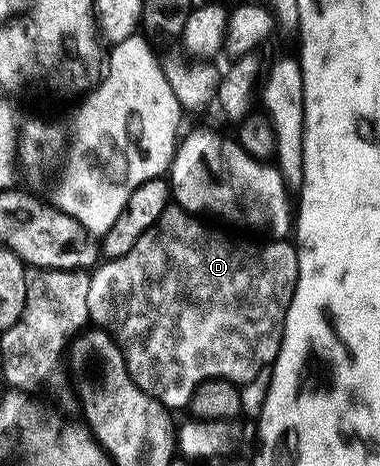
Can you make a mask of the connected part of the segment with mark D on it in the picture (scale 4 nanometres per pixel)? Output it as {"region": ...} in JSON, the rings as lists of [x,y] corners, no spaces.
{"region":[[[170,205],[158,220],[142,237],[138,237],[134,249],[130,253],[122,253],[122,257],[101,262],[91,272],[90,294],[88,310],[89,320],[97,328],[107,329],[124,350],[124,360],[133,381],[146,393],[150,393],[160,403],[169,409],[175,407],[187,408],[192,401],[196,386],[208,379],[228,379],[231,383],[243,385],[249,383],[262,370],[271,368],[276,361],[276,354],[280,351],[284,336],[284,322],[286,313],[290,309],[290,301],[294,297],[294,289],[298,281],[298,253],[295,246],[288,241],[260,241],[264,243],[239,243],[212,227],[203,223],[203,218],[193,212],[184,210],[179,205]]]}

